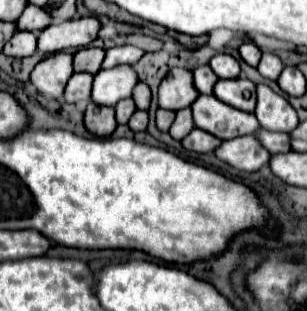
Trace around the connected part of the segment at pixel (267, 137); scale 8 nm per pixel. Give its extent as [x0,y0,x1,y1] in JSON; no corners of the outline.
[256,129,290,153]

